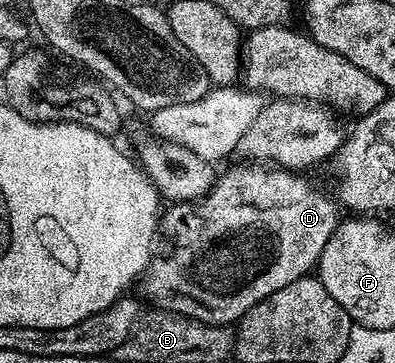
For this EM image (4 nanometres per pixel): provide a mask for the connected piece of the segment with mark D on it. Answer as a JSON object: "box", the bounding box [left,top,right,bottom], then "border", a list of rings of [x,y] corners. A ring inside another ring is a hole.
{"box":[141,163,341,326],"border":[[[239,163],[243,165],[235,165],[228,173],[220,172],[218,174],[215,185],[210,193],[205,197],[199,198],[197,201],[181,201],[171,203],[162,210],[161,213],[161,233],[171,240],[171,250],[164,257],[156,256],[151,264],[147,267],[147,272],[141,278],[141,286],[143,285],[144,302],[152,301],[154,308],[159,311],[168,313],[179,313],[182,317],[189,319],[197,319],[201,323],[209,323],[210,325],[226,325],[234,326],[239,322],[243,315],[255,304],[273,295],[275,291],[279,291],[281,287],[285,287],[294,280],[308,276],[318,266],[319,258],[322,255],[325,245],[333,235],[335,229],[341,222],[341,209],[334,200],[331,201],[318,189],[315,185],[310,185],[306,181],[306,176],[300,175],[298,172],[272,167],[267,163]]]}

